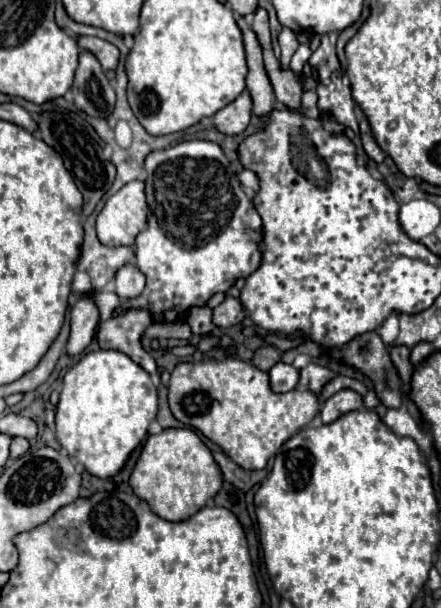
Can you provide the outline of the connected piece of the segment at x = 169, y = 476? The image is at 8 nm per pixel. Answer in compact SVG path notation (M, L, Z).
M167 428L161 434L147 438L129 484L157 516L169 522L183 522L217 496L223 476L211 450L191 428Z

